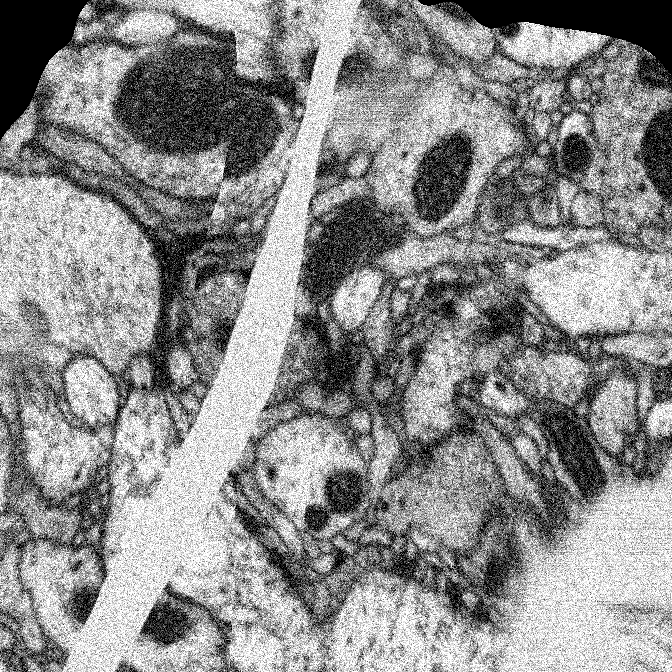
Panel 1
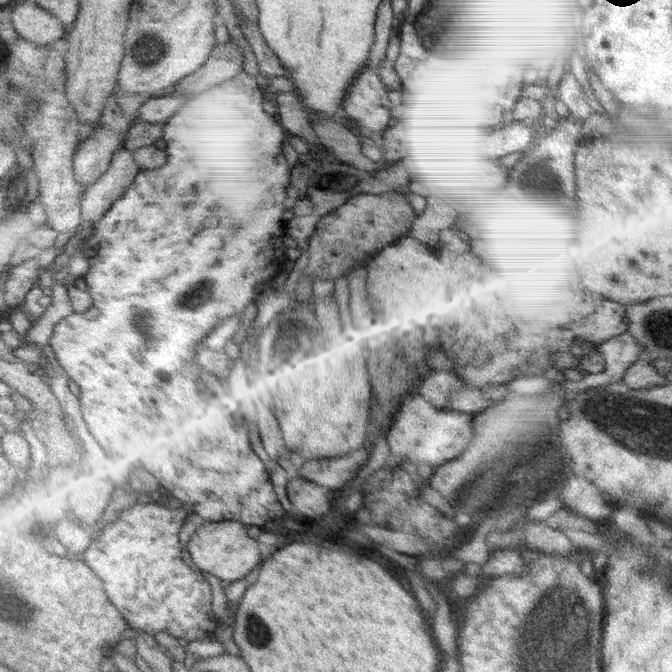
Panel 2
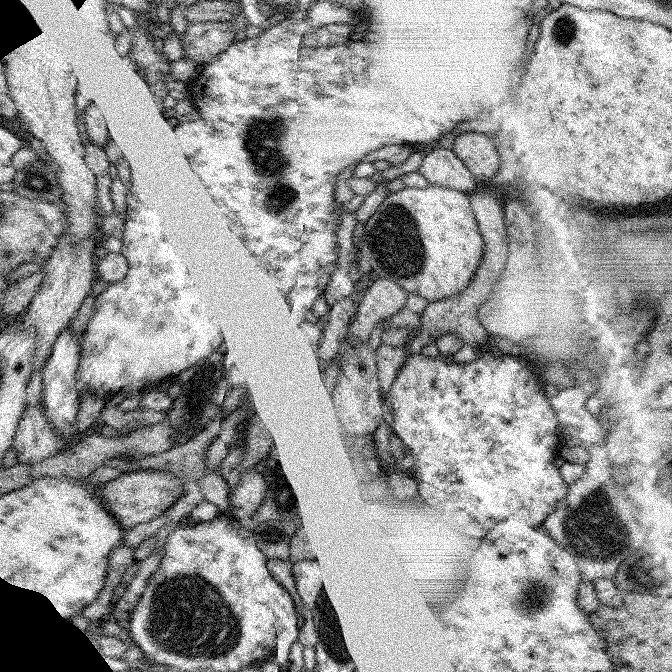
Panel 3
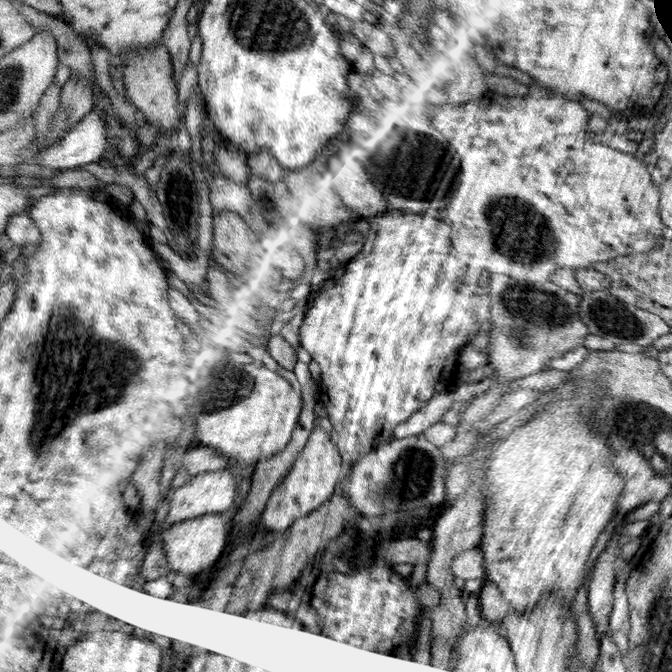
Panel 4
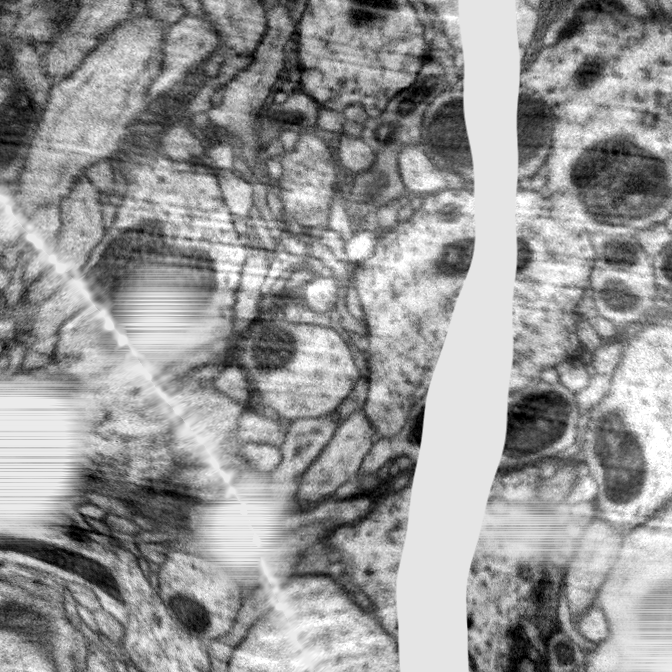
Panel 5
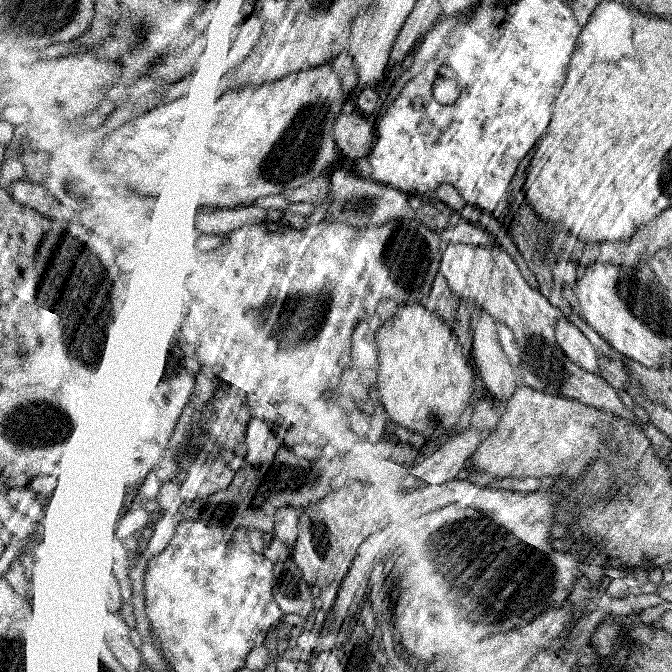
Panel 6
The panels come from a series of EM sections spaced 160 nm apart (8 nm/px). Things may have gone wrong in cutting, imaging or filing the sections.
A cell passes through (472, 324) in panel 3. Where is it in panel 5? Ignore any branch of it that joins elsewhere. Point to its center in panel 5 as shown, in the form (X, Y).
(320, 295)

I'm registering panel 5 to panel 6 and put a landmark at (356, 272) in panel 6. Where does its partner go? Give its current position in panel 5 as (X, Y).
(406, 369)

